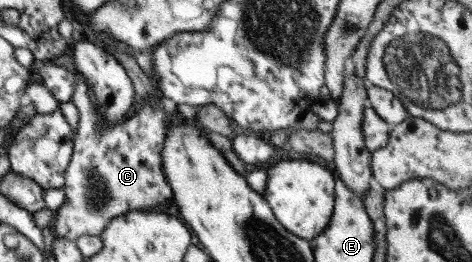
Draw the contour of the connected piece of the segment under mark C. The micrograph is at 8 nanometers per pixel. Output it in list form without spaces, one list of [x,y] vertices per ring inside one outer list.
[[[79,73],[73,74],[73,91],[70,97],[72,105],[76,106],[78,124],[73,128],[74,139],[70,162],[64,171],[64,201],[55,211],[54,236],[71,242],[80,236],[97,237],[104,230],[105,225],[128,210],[144,210],[145,207],[157,207],[160,203],[171,201],[171,191],[161,167],[161,150],[163,149],[166,124],[164,123],[164,103],[162,95],[157,89],[157,97],[150,103],[144,101],[138,113],[116,121],[116,125],[106,125],[96,113],[96,107],[88,99],[88,87]]]

